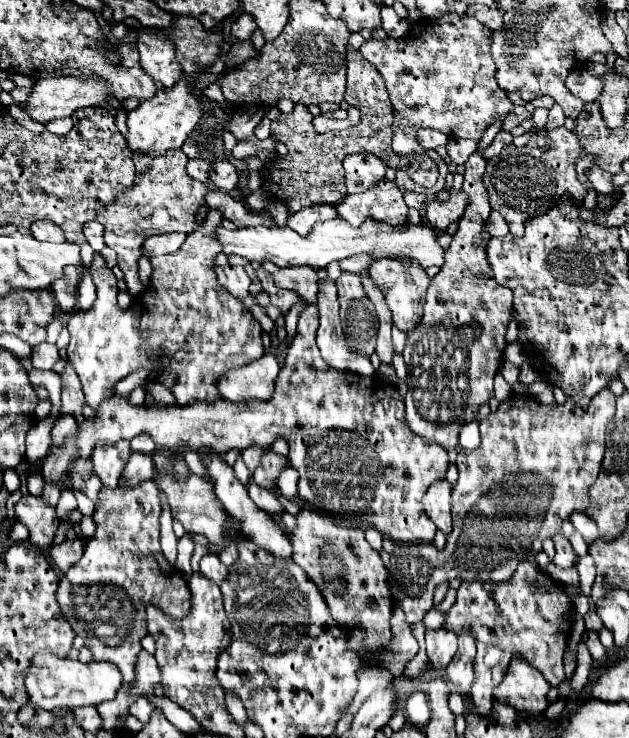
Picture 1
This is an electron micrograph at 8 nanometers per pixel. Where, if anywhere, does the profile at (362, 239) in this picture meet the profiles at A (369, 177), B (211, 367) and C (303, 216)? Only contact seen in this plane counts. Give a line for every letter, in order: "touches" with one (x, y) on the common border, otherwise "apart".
A: apart
B: touches (218, 239)
C: touches (301, 234)

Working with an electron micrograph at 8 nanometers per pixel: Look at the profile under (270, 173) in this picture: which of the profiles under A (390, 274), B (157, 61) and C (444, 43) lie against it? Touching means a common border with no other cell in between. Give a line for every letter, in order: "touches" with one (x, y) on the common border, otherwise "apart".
A: apart
B: apart
C: touches (390, 104)

